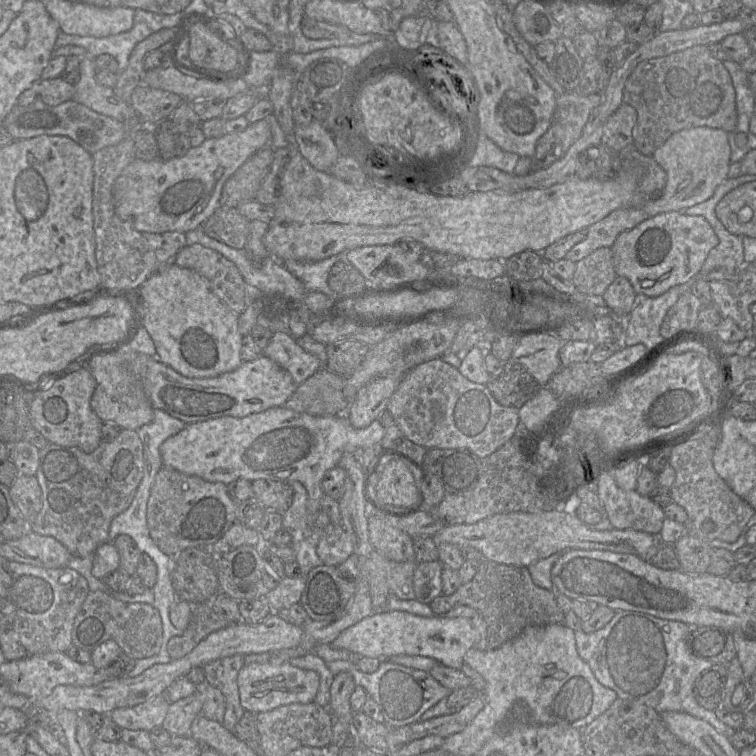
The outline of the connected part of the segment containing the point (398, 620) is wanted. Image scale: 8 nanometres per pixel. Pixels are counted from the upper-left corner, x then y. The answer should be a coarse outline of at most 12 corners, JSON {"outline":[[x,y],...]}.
{"outline":[[375,611],[331,645],[382,662],[425,656],[460,670],[468,618]]}

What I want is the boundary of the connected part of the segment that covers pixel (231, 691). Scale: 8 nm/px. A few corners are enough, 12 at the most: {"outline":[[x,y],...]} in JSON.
{"outline":[[243,655],[205,664],[205,683],[225,697],[222,724],[234,733],[245,713],[237,677]]}

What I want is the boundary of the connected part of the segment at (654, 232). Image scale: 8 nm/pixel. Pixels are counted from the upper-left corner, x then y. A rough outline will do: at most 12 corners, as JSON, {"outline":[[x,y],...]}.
{"outline":[[649,217],[611,246],[617,276],[657,297],[718,242],[704,217]]}

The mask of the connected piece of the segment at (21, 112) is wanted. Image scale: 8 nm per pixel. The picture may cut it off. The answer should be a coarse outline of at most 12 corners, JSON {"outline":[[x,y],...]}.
{"outline":[[68,100],[16,106],[1,123],[14,140],[66,136],[90,154],[126,125]]}

